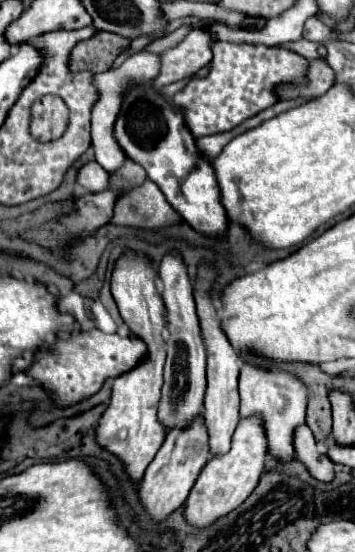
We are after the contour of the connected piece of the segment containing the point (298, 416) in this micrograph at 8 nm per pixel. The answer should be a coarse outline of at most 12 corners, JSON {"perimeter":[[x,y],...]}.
{"perimeter":[[243,364],[241,418],[259,416],[269,456],[295,460],[305,384]]}

